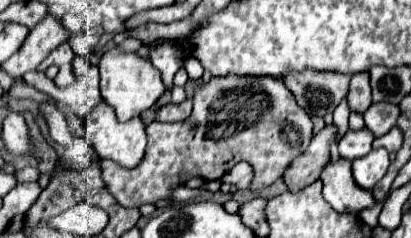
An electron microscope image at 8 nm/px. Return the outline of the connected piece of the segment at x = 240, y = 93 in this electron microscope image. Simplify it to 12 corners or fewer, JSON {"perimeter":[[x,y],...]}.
{"perimeter":[[223,75],[189,119],[153,121],[137,167],[105,159],[123,207],[239,161],[251,189],[305,153],[313,121],[283,81]]}

